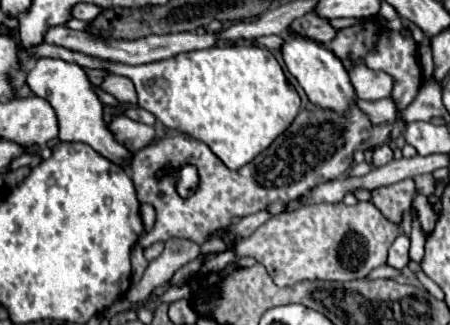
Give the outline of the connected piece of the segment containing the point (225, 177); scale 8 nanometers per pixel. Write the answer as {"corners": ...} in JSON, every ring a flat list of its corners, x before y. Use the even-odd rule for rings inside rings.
{"corners":[[321,108,313,112,301,110,293,124,267,150,239,170,229,170,207,144,167,130,163,140,135,152,131,160,131,178,139,202,149,202,157,210,157,222,153,230,141,238,141,246,147,248,153,242,165,242,169,238,187,238,201,244,211,234,229,226,233,216,261,212,275,200,293,200,323,182,341,178,353,166,353,150,365,146,369,140,385,144,389,130,391,124,373,126,359,108,353,108,349,116,337,116],[165,162,191,162,197,166,201,182,189,200,179,198,171,180,155,180,155,170]]}

